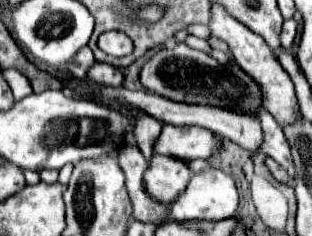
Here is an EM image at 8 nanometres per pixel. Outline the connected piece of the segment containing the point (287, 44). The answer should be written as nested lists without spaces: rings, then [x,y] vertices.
[[[288,19],[288,21],[284,21],[282,33],[280,33],[280,45],[282,45],[282,49],[290,51],[292,43],[294,43],[294,37],[296,37],[296,21]]]

